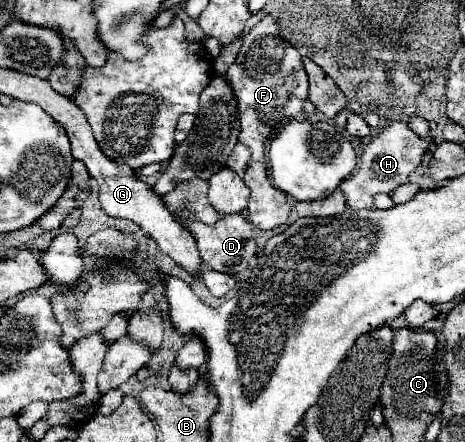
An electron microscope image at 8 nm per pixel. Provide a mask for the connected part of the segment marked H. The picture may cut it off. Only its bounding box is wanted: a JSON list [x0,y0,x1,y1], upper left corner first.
[340,122,432,212]

